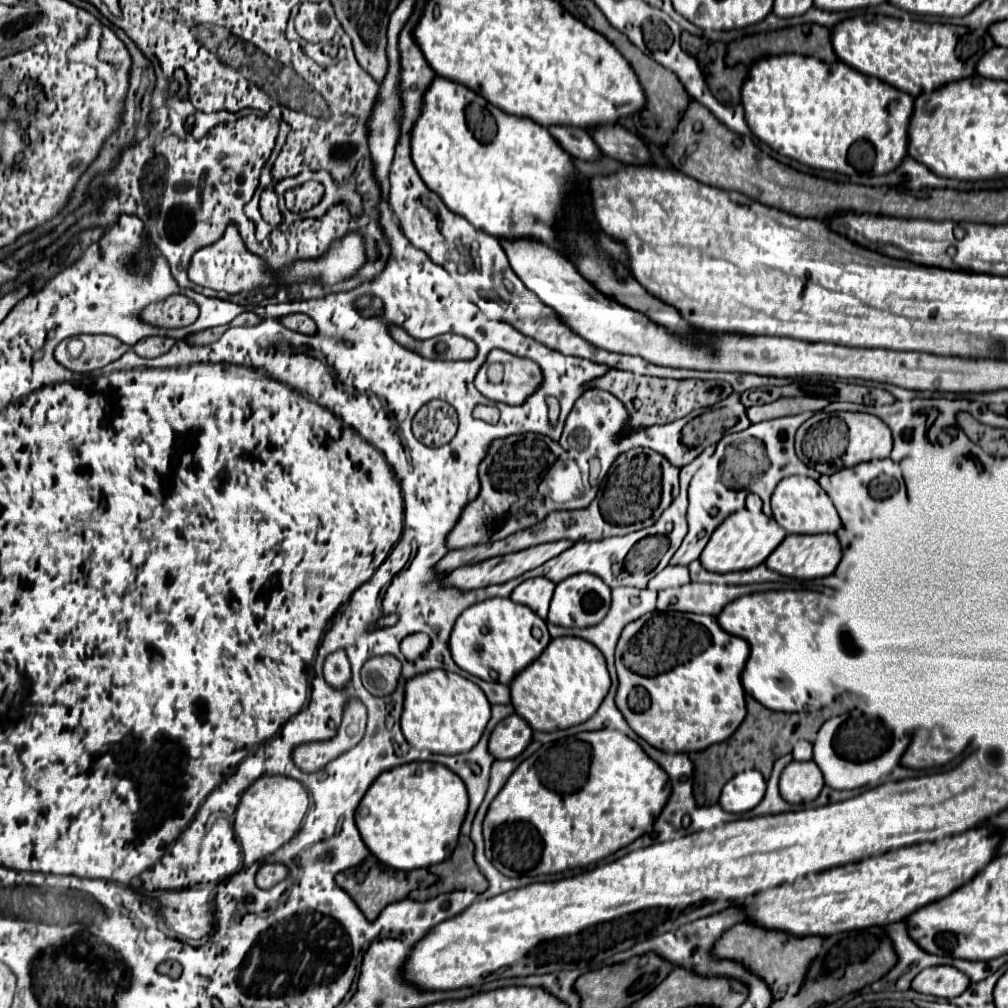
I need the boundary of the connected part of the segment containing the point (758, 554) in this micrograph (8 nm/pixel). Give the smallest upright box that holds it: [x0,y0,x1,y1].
[700,509,786,573]

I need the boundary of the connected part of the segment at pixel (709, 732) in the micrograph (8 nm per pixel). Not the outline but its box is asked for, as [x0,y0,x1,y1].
[616,613,750,753]

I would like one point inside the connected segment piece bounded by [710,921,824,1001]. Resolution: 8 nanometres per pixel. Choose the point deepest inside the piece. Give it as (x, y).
(781, 961)

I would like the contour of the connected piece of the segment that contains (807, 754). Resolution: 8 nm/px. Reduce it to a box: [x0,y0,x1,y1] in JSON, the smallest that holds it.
[792,741,812,761]

